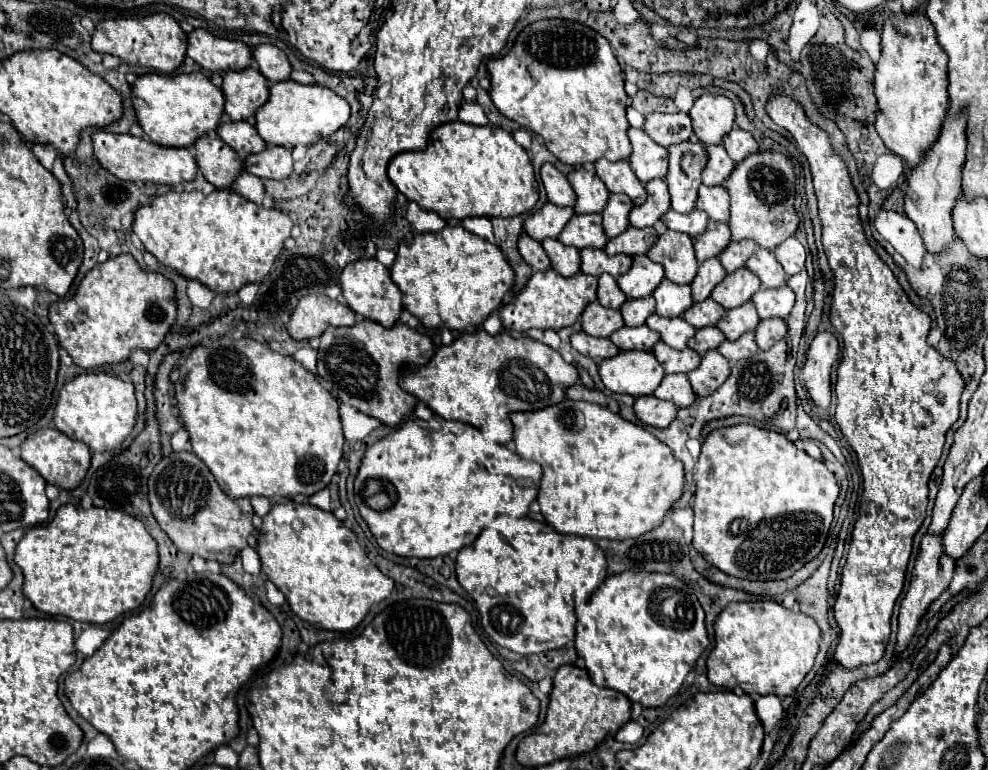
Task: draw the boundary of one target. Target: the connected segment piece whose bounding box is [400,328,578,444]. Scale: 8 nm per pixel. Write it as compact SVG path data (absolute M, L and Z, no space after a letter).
M482 328L458 336L450 346L442 346L428 364L404 368L400 376L400 386L424 402L434 414L446 420L466 422L498 444L512 440L510 412L552 406L576 382L576 368L546 344L528 336L514 338L506 332L492 336Z

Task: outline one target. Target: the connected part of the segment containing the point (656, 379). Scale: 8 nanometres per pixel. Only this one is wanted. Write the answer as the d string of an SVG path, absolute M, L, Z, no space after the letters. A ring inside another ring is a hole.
M620 350L618 356L606 358L598 364L598 374L608 390L630 394L634 398L654 394L664 378L662 366L654 354L642 350Z

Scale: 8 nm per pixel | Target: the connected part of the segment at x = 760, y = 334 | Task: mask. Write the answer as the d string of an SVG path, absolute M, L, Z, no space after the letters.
M782 318L760 320L754 334L756 334L756 344L760 346L760 350L766 350L772 344L776 344L780 338L786 336L786 322Z

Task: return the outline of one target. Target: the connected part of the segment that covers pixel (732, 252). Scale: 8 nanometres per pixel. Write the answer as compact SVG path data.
M740 240L740 242L730 242L720 254L718 254L718 260L722 262L724 270L730 274L738 268L742 268L746 264L746 260L754 254L754 240Z

